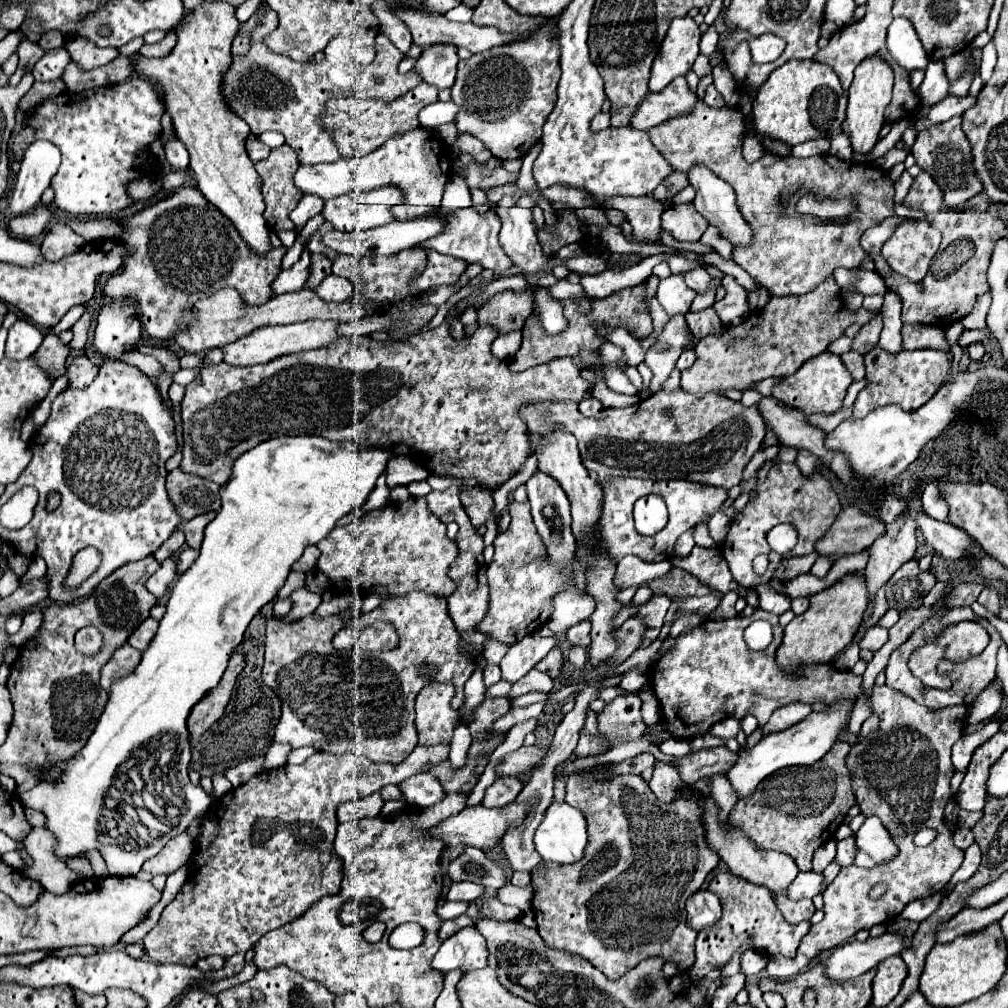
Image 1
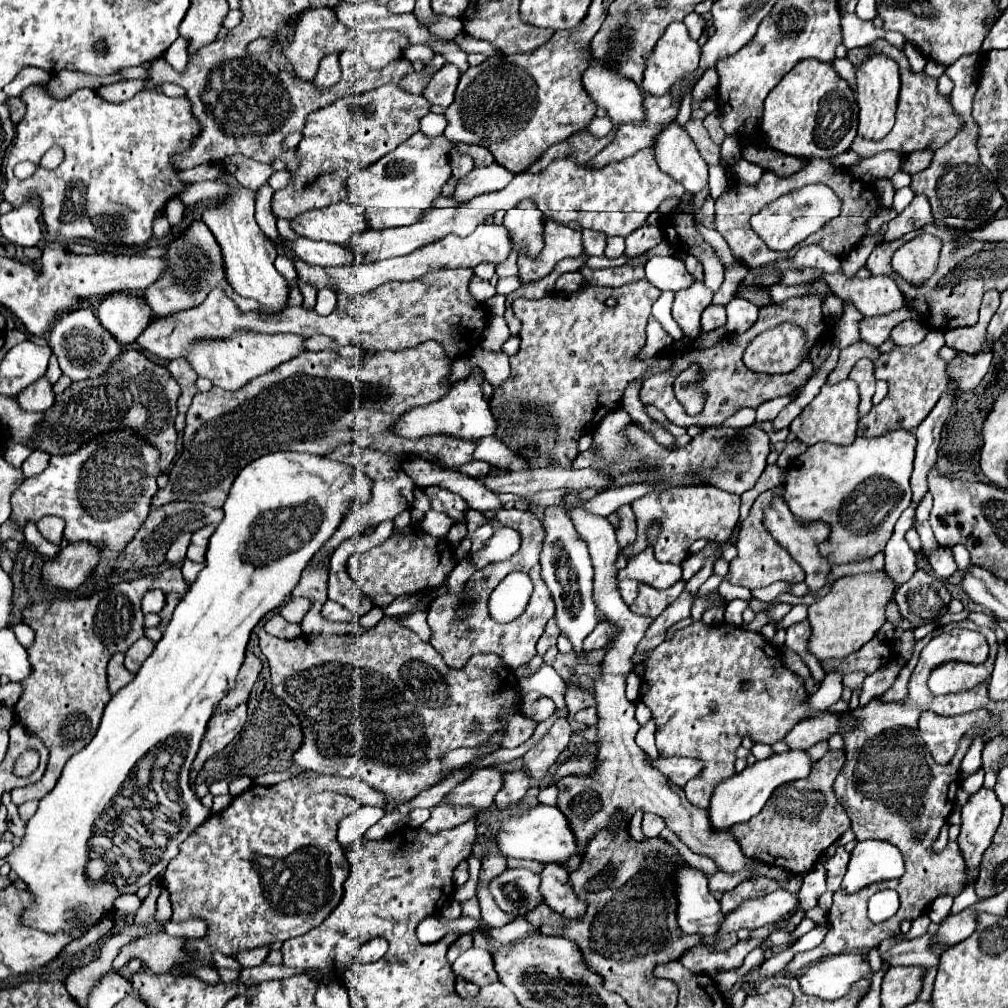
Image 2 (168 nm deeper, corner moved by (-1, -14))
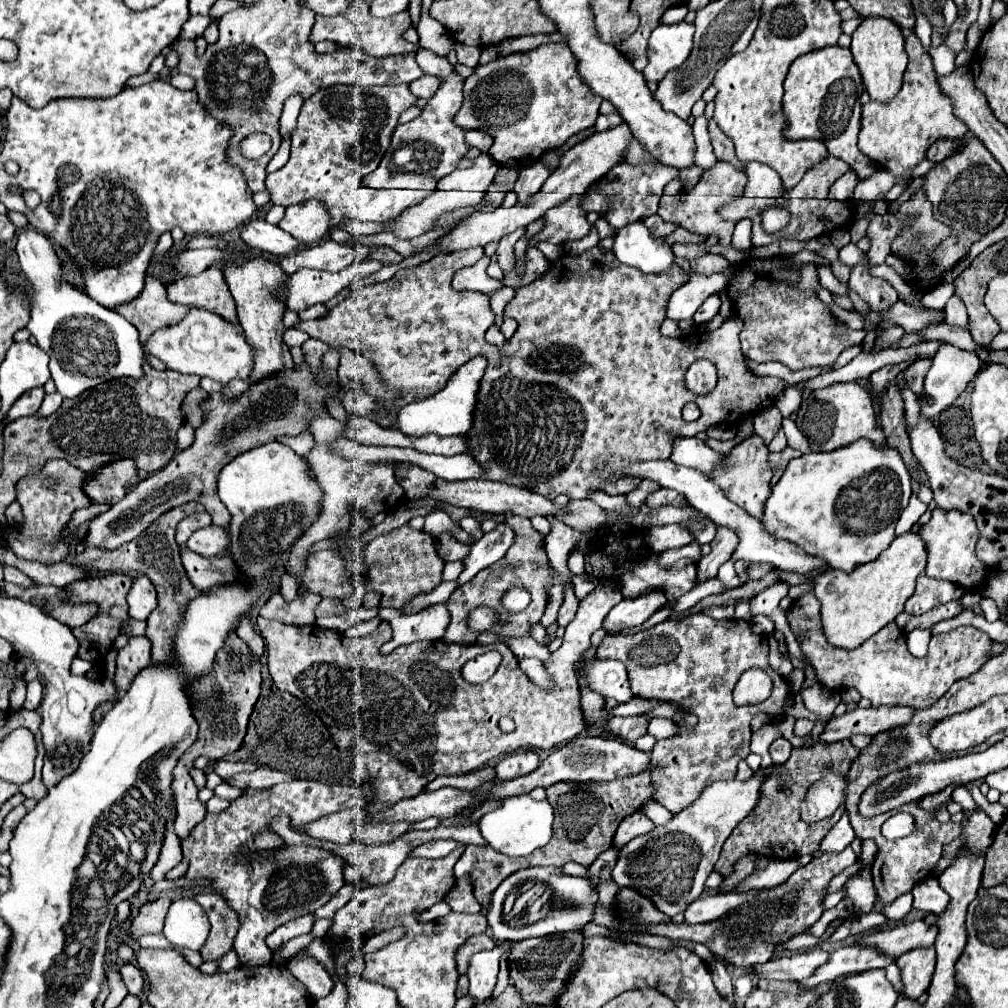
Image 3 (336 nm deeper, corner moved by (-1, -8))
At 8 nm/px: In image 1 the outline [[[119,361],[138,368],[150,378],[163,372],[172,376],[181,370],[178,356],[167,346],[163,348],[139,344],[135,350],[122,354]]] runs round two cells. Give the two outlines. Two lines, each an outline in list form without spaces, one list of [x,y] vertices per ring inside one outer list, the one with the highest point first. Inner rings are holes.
[[[137,345],[136,346],[138,352],[141,354],[148,354],[152,355],[156,358],[158,362],[164,368],[164,374],[168,374],[168,376],[172,376],[175,372],[179,372],[181,370],[179,364],[179,358],[176,356],[175,352],[172,349],[169,349],[167,346],[163,347],[156,347],[148,346],[148,345]]]
[[[137,348],[122,354],[119,357],[119,361],[138,368],[138,370],[141,370],[141,372],[144,372],[144,374],[150,378],[164,372],[164,368],[162,368],[162,365],[154,356],[141,354],[141,352],[138,352]]]

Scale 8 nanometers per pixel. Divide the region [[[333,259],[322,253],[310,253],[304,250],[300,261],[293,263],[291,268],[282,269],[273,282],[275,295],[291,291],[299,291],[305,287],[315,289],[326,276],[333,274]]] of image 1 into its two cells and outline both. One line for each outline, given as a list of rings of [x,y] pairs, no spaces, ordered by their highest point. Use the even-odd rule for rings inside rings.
[[[304,250],[300,261],[293,263],[291,268],[280,271],[280,275],[273,282],[275,295],[304,289],[310,275],[310,266],[311,253],[309,250]]]
[[[311,253],[310,275],[305,287],[315,289],[320,282],[324,281],[326,276],[333,274],[333,259],[322,253]]]

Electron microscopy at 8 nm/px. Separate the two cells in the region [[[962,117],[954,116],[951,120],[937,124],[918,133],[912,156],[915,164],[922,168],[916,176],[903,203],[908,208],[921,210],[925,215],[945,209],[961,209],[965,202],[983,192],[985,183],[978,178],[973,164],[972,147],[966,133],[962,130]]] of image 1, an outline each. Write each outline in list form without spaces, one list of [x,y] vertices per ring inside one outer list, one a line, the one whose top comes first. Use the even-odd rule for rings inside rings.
[[[954,116],[951,120],[923,130],[917,134],[914,146],[911,148],[915,164],[922,168],[923,172],[928,172],[934,177],[935,183],[941,188],[945,209],[963,208],[969,198],[980,194],[985,188],[985,183],[978,178],[974,168],[972,147],[962,130],[962,122],[961,116]]]
[[[923,171],[914,179],[910,191],[904,197],[903,203],[908,208],[921,210],[925,215],[944,209],[941,188],[939,188],[938,183],[935,183],[934,177]]]

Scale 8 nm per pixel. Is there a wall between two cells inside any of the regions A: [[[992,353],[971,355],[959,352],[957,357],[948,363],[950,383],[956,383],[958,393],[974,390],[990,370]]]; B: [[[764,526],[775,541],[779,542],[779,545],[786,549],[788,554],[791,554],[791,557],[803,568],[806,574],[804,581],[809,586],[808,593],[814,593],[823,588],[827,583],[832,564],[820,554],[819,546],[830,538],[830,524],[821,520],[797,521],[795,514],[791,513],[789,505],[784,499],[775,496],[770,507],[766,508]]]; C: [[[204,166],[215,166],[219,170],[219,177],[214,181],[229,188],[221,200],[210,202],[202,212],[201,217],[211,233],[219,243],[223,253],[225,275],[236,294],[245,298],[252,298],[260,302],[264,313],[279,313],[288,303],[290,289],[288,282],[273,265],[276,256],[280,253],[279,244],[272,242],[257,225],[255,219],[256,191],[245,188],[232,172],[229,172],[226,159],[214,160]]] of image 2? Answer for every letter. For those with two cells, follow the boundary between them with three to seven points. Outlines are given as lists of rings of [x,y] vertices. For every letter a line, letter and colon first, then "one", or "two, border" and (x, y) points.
A: one
B: one
C: one

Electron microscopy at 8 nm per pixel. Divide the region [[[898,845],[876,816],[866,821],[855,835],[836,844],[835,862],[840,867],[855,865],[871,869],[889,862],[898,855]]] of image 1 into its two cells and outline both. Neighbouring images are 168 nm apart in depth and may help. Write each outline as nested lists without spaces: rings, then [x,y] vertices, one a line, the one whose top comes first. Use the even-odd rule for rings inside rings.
[[[876,816],[866,817],[866,821],[853,837],[855,838],[853,865],[859,868],[871,869],[895,859],[898,855],[898,845]]]
[[[850,836],[839,840],[836,844],[835,862],[840,867],[846,867],[853,865],[855,854],[855,838]]]

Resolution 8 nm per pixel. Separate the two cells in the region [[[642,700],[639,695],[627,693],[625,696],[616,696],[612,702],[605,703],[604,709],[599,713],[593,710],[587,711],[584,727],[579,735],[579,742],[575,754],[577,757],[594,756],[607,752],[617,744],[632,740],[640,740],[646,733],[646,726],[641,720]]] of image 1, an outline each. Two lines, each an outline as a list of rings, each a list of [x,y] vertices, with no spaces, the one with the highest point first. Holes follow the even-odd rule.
[[[633,693],[616,696],[612,702],[605,703],[604,709],[597,713],[597,728],[607,749],[645,736],[647,727],[641,720],[641,707],[642,700]]]
[[[587,711],[587,718],[584,721],[584,727],[579,735],[579,742],[575,754],[577,757],[594,756],[607,752],[607,743],[601,738],[600,731],[597,728],[597,712]]]

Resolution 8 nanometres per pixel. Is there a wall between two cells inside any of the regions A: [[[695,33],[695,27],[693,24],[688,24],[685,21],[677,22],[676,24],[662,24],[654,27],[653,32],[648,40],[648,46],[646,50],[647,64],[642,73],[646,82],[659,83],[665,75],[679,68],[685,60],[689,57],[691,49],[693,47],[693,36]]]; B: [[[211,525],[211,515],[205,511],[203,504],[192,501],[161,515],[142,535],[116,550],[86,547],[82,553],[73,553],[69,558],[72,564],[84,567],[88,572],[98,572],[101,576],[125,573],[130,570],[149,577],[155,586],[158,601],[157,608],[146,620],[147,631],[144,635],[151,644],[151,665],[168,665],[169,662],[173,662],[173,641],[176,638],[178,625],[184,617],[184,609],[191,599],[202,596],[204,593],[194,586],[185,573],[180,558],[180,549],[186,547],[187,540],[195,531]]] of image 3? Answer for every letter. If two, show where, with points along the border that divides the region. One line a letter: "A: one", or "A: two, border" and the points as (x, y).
A: one
B: two, border (204, 511), (189, 514), (175, 528), (175, 543), (180, 548)

